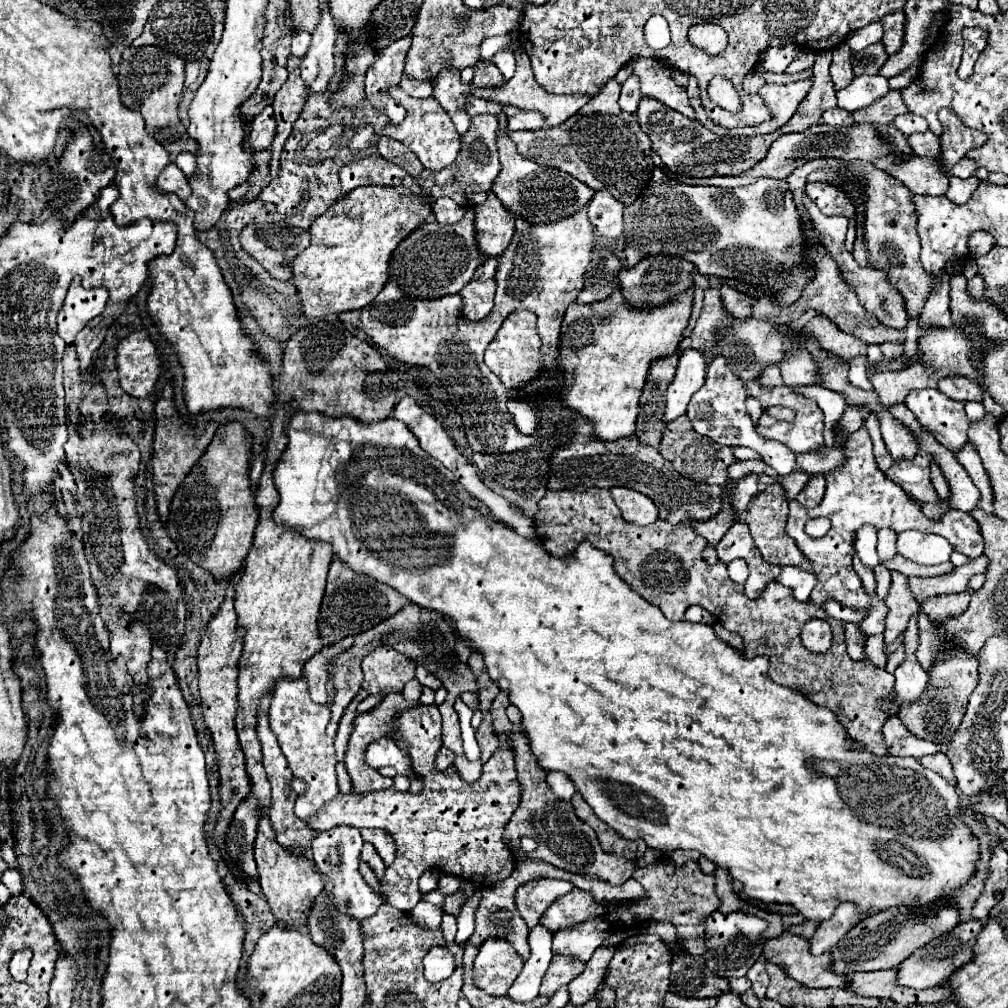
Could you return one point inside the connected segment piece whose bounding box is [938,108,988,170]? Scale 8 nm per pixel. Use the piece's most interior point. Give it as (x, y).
(956, 141)

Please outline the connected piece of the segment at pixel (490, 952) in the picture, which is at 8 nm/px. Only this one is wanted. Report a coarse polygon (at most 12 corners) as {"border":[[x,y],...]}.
{"border":[[488,938],[474,960],[476,986],[506,996],[523,964],[506,939]]}

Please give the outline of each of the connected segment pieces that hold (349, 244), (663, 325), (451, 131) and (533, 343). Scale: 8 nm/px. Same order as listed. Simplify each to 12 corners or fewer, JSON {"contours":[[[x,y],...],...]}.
{"contours":[[[406,188],[334,202],[294,260],[306,316],[368,306],[432,216]],[[620,290],[570,304],[560,402],[594,436],[634,434],[654,360],[672,356],[694,290],[656,308]],[[388,92],[404,122],[382,134],[408,146],[428,170],[452,164],[460,150],[448,112],[436,98]],[[512,312],[484,354],[508,390],[544,370],[536,314]]]}

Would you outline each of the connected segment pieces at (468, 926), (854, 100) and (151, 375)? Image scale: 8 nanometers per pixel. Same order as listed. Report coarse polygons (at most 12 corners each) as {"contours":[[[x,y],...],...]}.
{"contours":[[[480,892],[468,898],[458,916],[456,944],[466,944],[474,932],[474,912]],[[858,76],[838,90],[836,106],[848,112],[888,94],[888,78]],[[148,332],[118,344],[124,392],[146,398],[160,376]]]}

